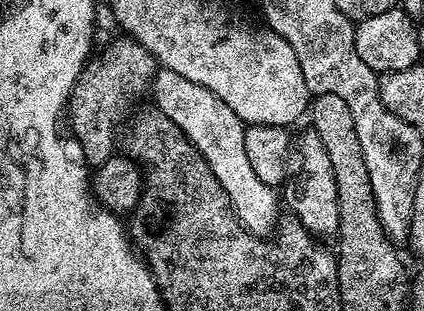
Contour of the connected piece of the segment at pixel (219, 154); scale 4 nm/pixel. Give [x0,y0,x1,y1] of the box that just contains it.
[150,68,278,234]

